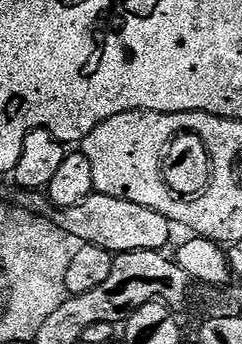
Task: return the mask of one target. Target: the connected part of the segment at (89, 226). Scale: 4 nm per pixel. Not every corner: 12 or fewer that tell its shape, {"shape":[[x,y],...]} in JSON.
{"shape":[[91,193],[58,227],[113,255],[166,250],[173,222]]}

